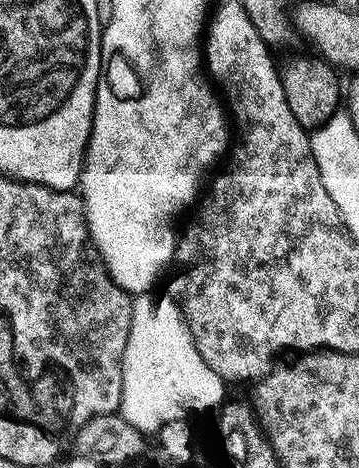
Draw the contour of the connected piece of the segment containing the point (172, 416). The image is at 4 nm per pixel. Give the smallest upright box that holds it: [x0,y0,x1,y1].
[119,294,227,434]

